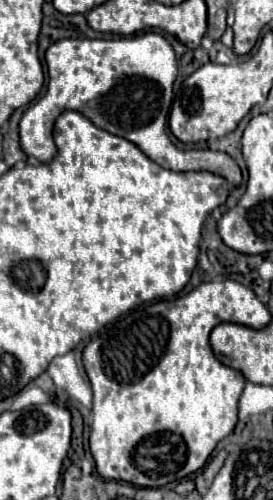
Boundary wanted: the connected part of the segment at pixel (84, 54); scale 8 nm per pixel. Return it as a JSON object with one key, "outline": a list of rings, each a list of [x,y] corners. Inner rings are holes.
{"outline":[[[139,32],[133,37],[119,37],[119,39],[61,39],[55,41],[47,53],[45,61],[49,67],[49,83],[47,83],[47,93],[35,101],[21,117],[19,123],[19,137],[21,137],[21,147],[29,157],[35,157],[41,163],[49,163],[55,153],[55,141],[53,141],[53,123],[63,111],[73,110],[83,113],[87,119],[91,119],[97,127],[125,137],[127,141],[135,143],[151,161],[157,165],[171,169],[171,171],[211,171],[227,179],[229,187],[239,187],[243,183],[243,175],[239,165],[235,163],[233,157],[221,151],[181,151],[177,149],[167,133],[165,133],[165,123],[171,107],[171,97],[173,97],[173,81],[177,77],[177,59],[173,47],[165,41],[165,37],[155,32]]]}

